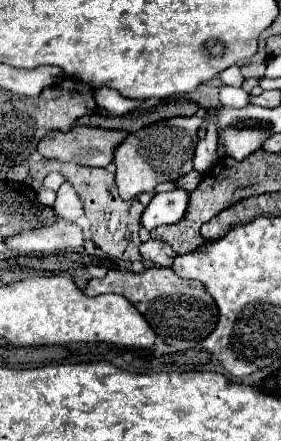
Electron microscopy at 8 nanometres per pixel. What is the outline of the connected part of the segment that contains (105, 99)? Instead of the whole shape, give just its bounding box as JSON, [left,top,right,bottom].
[94,87,144,115]

